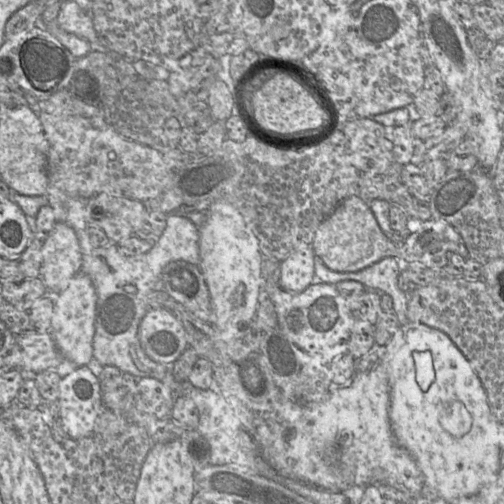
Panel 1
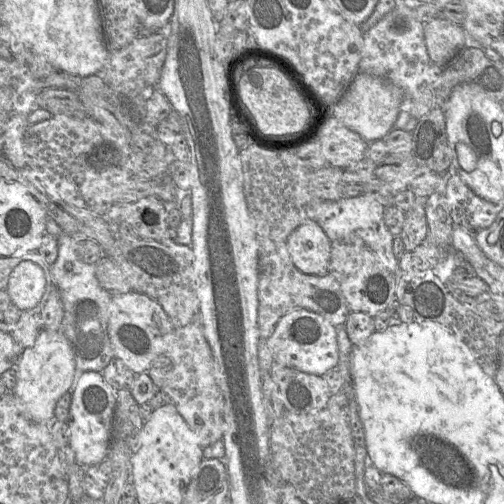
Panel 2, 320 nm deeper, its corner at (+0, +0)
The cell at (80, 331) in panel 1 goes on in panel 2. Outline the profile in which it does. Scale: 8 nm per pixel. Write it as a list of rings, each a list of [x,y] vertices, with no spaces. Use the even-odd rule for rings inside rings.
[[[43,331],[34,346],[22,350],[16,365],[17,383],[13,393],[24,405],[24,414],[35,423],[50,423],[58,400],[70,392],[75,370],[73,350],[63,331]]]

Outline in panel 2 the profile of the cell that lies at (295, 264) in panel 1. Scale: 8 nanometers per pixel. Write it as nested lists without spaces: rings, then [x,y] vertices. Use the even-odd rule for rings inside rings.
[[[305,220],[287,238],[294,266],[305,274],[329,273],[331,241],[315,220]]]

